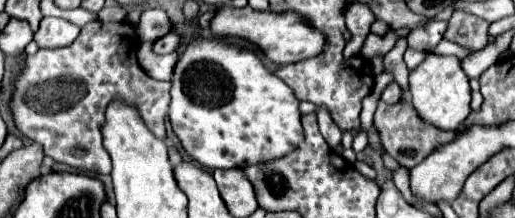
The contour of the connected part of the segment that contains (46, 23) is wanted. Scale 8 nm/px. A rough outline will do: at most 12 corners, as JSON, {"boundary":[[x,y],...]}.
{"boundary":[[43,18],[39,48],[69,46],[81,28],[63,18]]}

